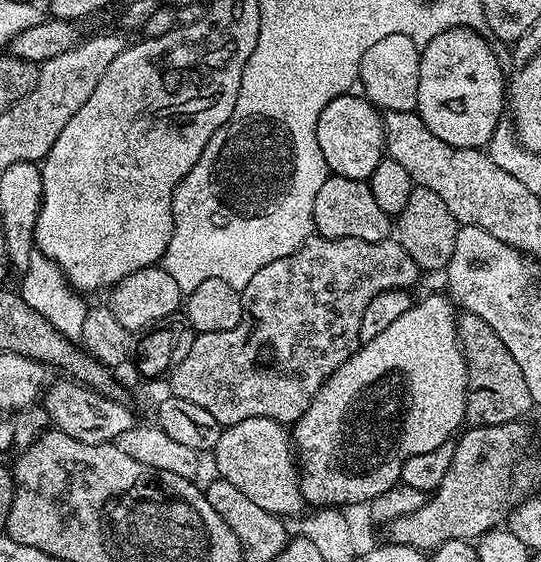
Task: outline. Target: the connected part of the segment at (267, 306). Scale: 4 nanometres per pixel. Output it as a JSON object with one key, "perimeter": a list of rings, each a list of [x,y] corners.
{"perimeter":[[[310,237],[294,253],[282,257],[278,261],[270,261],[270,265],[262,265],[254,277],[242,288],[242,298],[244,308],[242,309],[242,321],[234,325],[234,329],[223,331],[222,333],[199,333],[196,340],[190,345],[190,353],[178,361],[178,365],[170,373],[171,394],[182,401],[190,401],[193,405],[199,405],[201,409],[206,409],[206,413],[214,416],[214,421],[218,421],[221,428],[234,425],[238,421],[246,421],[250,417],[266,417],[285,425],[295,424],[310,409],[314,397],[322,389],[324,382],[333,375],[347,359],[355,353],[362,340],[360,337],[360,326],[362,325],[362,313],[366,313],[366,305],[378,297],[378,293],[383,291],[398,291],[401,289],[412,289],[415,283],[419,284],[422,279],[422,268],[402,249],[402,245],[395,241],[385,241],[382,243],[367,243],[357,239],[321,239]]]}

